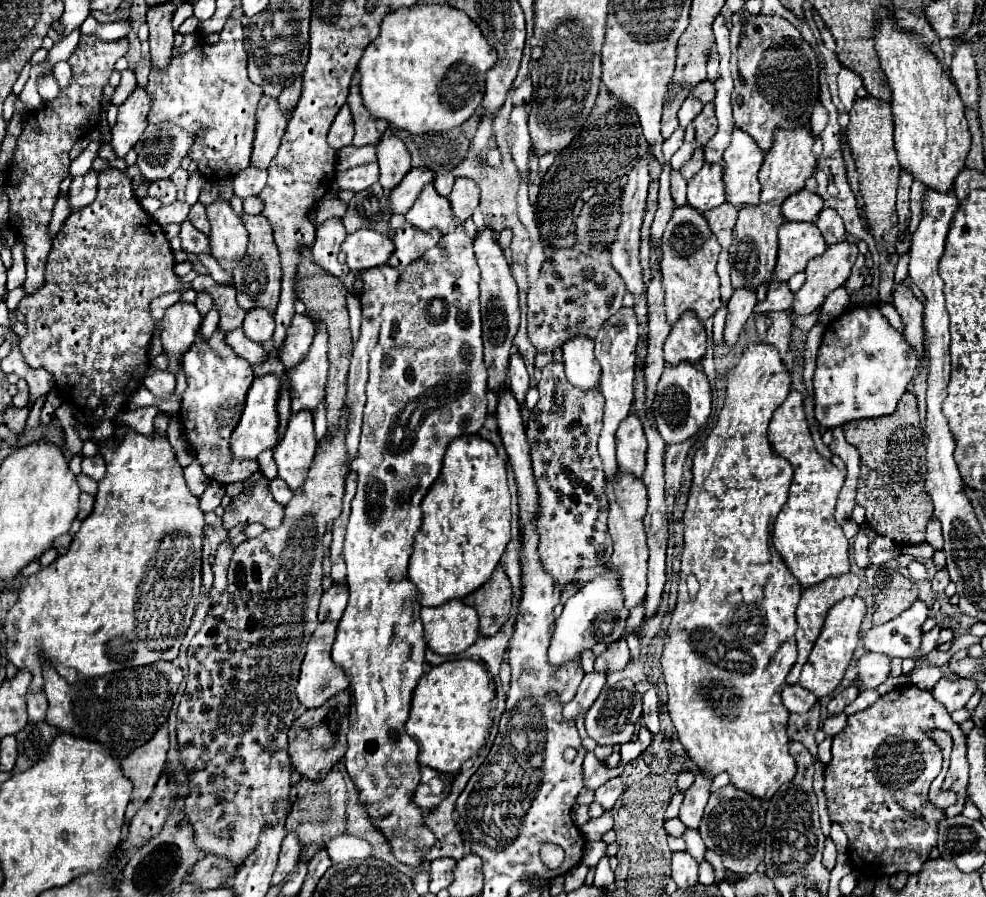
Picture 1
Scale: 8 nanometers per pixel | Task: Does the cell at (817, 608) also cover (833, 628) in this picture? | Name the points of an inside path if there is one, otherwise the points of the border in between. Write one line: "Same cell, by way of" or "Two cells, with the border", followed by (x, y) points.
Two cells, with the border (798, 683), (803, 666), (809, 659), (811, 650), (820, 636), (829, 610), (837, 602), (856, 595)

